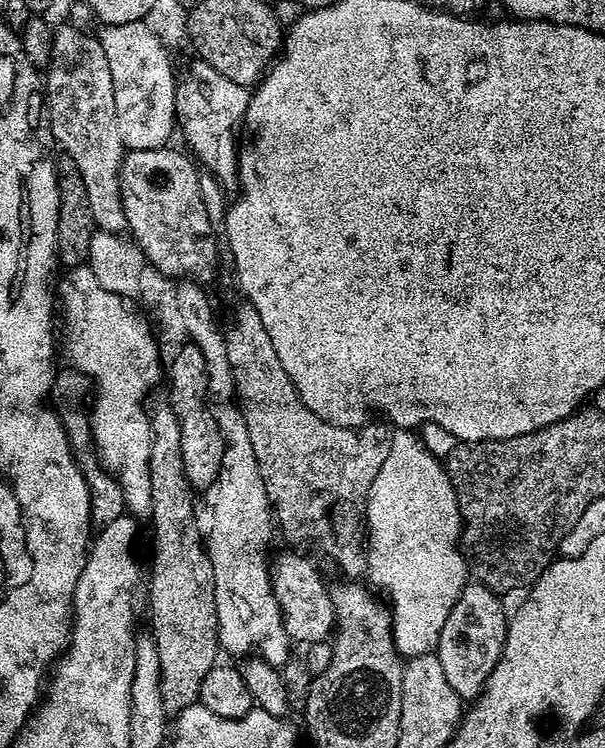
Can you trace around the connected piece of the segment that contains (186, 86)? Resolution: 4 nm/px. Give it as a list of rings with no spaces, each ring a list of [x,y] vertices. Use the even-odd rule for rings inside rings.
[[[201,60],[195,63],[176,86],[178,128],[179,131],[184,131],[195,159],[215,176],[225,193],[232,194],[238,188],[238,148],[232,145],[232,131],[239,120],[241,123],[245,119],[250,92],[245,85],[230,82],[230,78],[219,74],[208,63]]]

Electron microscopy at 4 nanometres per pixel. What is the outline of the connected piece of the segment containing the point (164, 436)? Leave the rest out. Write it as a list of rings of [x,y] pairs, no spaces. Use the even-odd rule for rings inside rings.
[[[161,402],[150,412],[152,445],[150,446],[150,502],[152,510],[152,577],[148,580],[149,606],[152,607],[151,643],[155,644],[160,662],[162,702],[169,713],[175,714],[188,707],[200,695],[202,678],[218,662],[217,628],[215,612],[214,569],[205,552],[205,543],[196,524],[197,502],[192,501],[194,490],[182,466],[182,438],[174,418],[172,405]]]

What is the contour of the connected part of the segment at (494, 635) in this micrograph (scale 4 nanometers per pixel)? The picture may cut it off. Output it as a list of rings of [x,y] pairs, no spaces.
[[[469,582],[458,594],[458,600],[450,610],[450,618],[446,618],[446,626],[442,626],[440,643],[436,645],[434,653],[441,660],[446,679],[461,701],[470,702],[476,698],[500,661],[510,619],[509,613],[504,613],[500,600],[501,597],[485,584]]]

